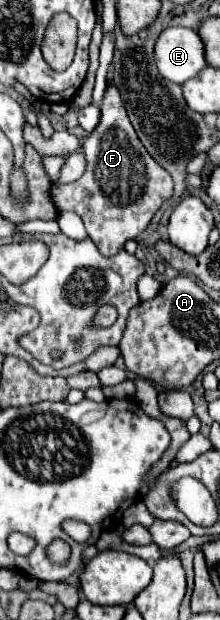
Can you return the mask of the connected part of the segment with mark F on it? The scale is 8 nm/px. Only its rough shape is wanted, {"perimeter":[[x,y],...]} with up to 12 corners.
{"perimeter":[[114,85],[82,143],[84,175],[54,185],[112,257],[172,197]]}

